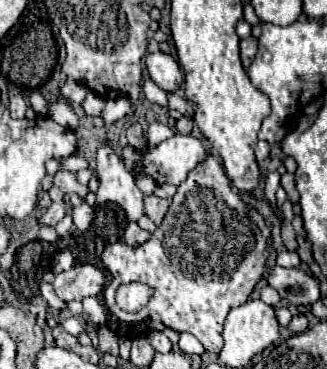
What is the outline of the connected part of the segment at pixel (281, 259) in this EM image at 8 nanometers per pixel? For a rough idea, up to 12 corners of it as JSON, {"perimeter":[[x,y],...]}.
{"perimeter":[[296,251],[278,254],[276,264],[297,267],[301,259]]}

